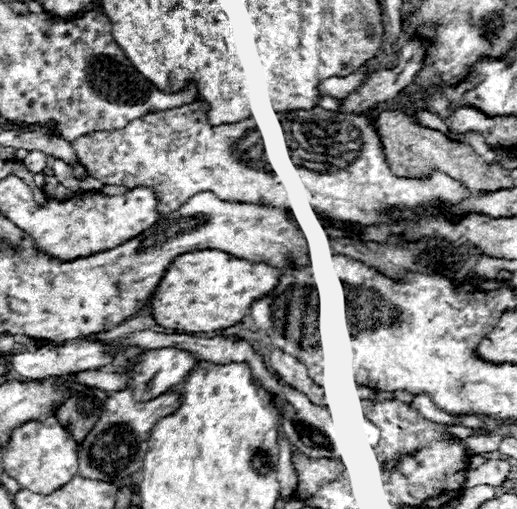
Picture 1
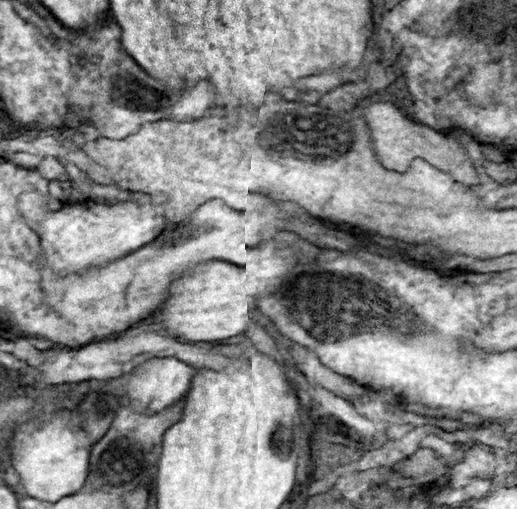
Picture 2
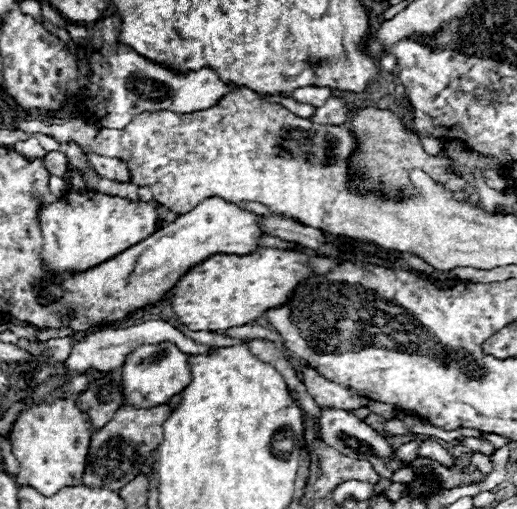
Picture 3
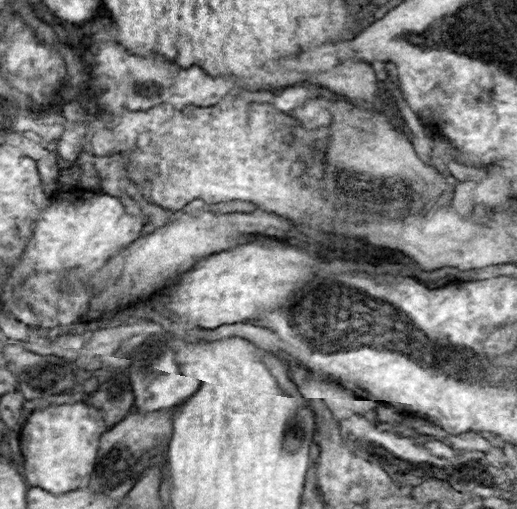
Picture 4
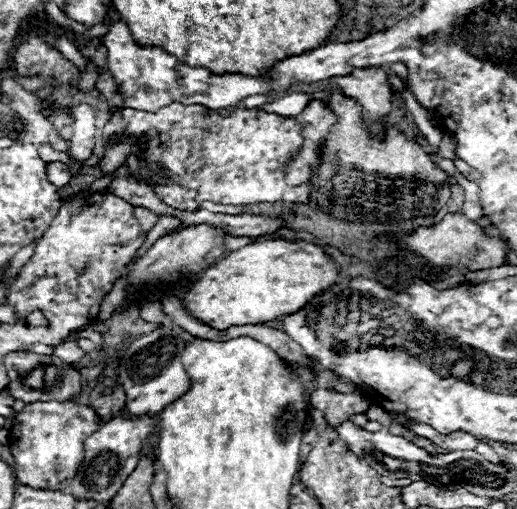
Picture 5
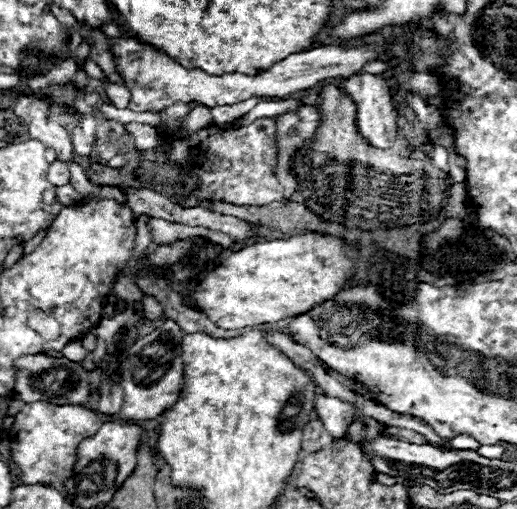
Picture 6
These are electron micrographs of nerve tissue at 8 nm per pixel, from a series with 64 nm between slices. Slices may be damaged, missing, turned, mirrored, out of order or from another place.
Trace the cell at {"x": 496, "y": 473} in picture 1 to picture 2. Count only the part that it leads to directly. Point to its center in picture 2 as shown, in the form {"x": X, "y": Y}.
{"x": 478, "y": 461}

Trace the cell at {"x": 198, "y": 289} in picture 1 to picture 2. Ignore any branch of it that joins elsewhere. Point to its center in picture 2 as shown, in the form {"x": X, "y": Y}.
{"x": 218, "y": 301}

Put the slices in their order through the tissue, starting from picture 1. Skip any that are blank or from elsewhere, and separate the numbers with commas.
1, 2, 3, 4, 5, 6

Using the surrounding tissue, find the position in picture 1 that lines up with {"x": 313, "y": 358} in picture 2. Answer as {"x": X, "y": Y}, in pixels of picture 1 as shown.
{"x": 301, "y": 371}

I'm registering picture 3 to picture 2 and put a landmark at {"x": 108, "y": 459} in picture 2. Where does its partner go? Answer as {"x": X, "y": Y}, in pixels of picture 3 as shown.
{"x": 108, "y": 449}

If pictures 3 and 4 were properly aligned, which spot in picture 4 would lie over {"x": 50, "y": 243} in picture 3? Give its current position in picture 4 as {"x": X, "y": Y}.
{"x": 40, "y": 242}

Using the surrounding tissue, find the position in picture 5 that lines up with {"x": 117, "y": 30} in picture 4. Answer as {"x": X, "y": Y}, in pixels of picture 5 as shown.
{"x": 127, "y": 31}

